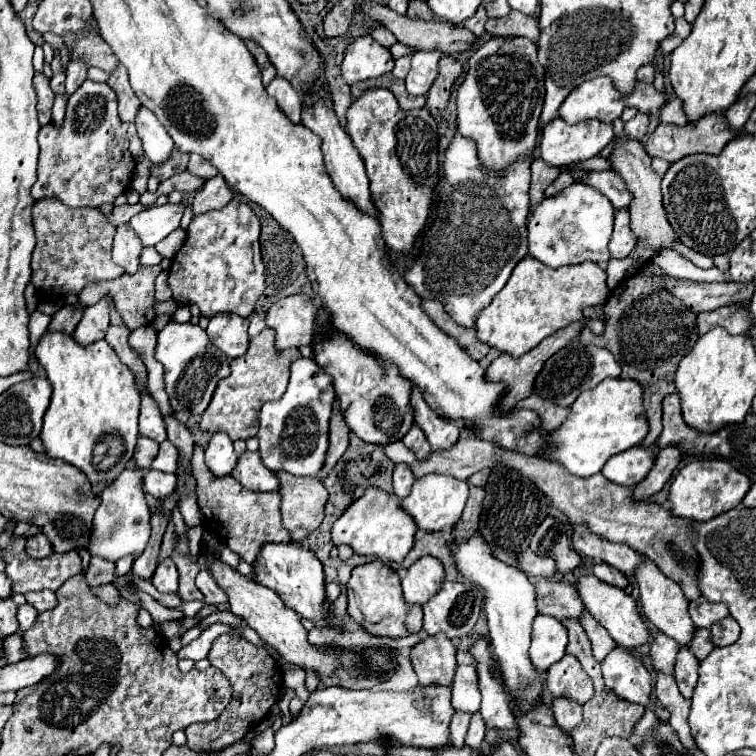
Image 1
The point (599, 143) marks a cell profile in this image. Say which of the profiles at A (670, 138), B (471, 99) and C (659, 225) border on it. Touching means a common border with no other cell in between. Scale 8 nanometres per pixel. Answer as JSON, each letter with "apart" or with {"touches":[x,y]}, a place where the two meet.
{"A":"apart","B":{"touches":[538,140]},"C":{"touches":[613,131]}}

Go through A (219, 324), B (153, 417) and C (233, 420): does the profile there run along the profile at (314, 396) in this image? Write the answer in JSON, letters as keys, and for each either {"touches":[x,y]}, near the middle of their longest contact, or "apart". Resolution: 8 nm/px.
{"A":"apart","B":"apart","C":{"touches":[278,398]}}

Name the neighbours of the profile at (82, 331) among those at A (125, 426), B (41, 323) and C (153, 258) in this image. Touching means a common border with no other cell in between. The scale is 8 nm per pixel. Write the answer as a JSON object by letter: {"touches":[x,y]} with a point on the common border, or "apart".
{"A":{"touches":[85,344]},"B":"apart","C":"apart"}

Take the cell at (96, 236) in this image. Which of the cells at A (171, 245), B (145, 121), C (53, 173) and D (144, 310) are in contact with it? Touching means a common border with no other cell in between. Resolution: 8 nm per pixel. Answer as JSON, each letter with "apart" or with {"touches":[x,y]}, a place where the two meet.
{"A":"apart","B":"apart","C":{"touches":[66,204]},"D":{"touches":[97,281]}}

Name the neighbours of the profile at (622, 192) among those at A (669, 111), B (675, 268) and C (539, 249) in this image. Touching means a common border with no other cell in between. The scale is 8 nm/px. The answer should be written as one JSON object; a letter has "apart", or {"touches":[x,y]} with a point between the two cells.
{"A":"apart","B":"apart","C":{"touches":[600,193]}}

